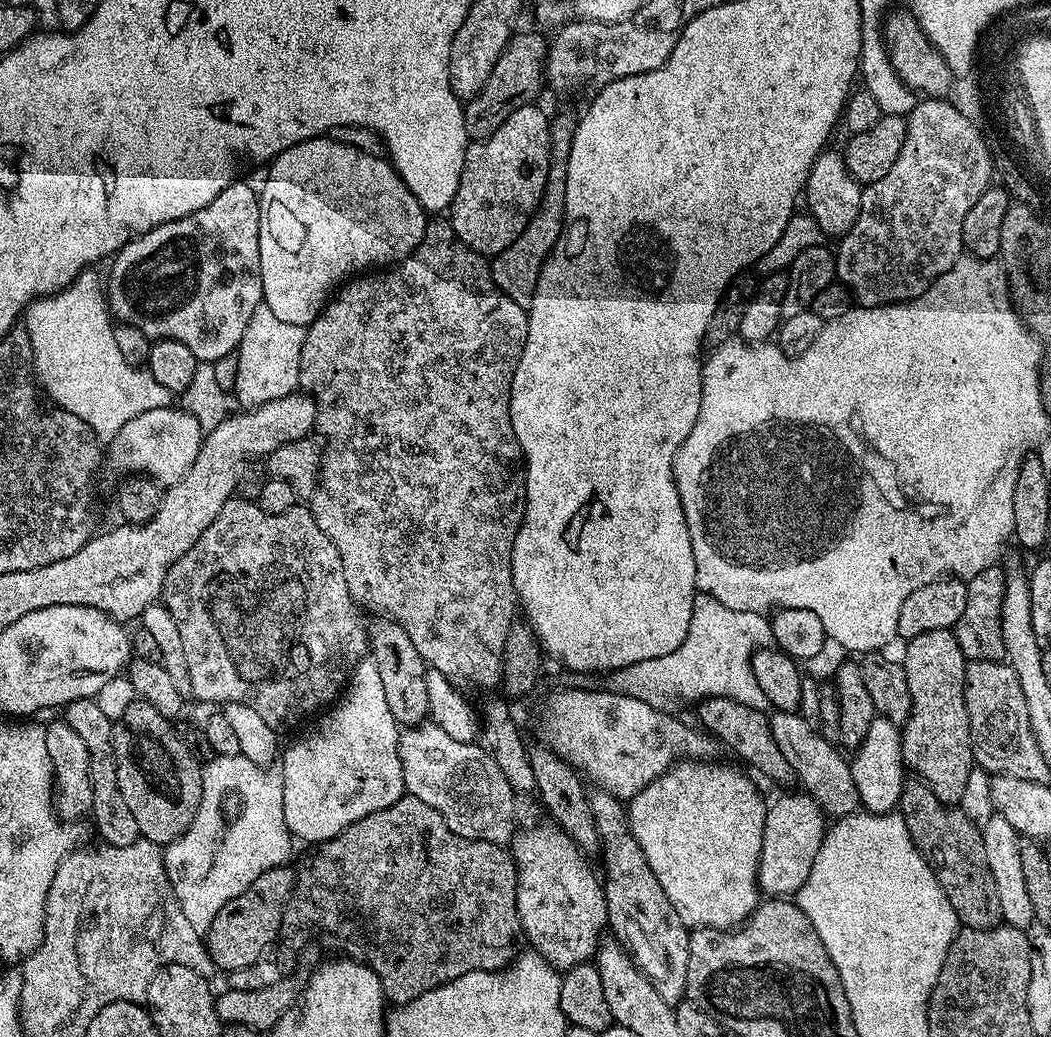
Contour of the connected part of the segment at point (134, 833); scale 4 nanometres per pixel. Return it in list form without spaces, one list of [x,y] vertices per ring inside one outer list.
[[[94,698],[75,700],[63,709],[62,718],[76,731],[78,738],[86,742],[86,750],[90,750],[90,782],[92,783],[92,810],[90,820],[96,823],[99,839],[110,846],[130,846],[141,839],[138,821],[130,806],[126,806],[126,798],[122,798],[122,790],[118,786],[118,770],[116,755],[112,741],[114,721],[102,714],[101,707]]]

